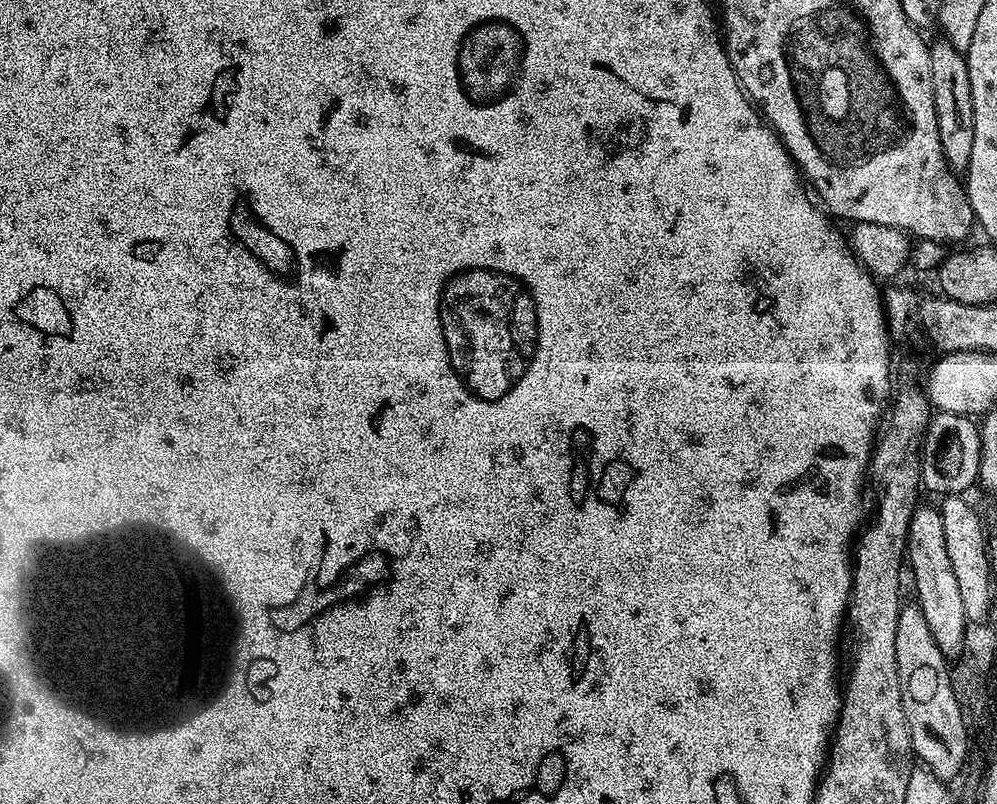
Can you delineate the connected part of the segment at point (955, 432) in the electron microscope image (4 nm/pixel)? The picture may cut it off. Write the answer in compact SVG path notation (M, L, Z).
M937 411L929 420L926 429L926 455L920 466L923 487L939 494L964 494L972 483L980 480L980 425L973 417L955 416L949 412Z

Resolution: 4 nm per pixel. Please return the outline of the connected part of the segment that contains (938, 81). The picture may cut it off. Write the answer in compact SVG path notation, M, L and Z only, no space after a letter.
M943 38L931 41L928 57L930 82L934 94L934 114L938 124L938 138L944 151L944 162L953 173L960 174L968 167L970 150L974 142L968 62L965 53L957 50L949 40Z

